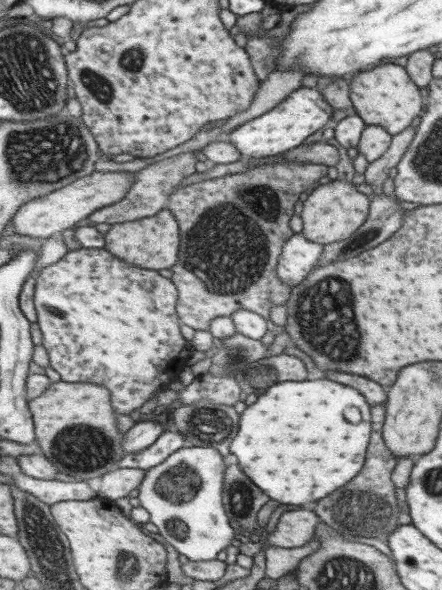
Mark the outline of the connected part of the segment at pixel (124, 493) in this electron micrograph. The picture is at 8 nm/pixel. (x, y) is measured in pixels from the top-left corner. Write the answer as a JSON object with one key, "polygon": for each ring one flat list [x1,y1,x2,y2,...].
{"polygon":[[118,467,101,478,98,496,112,500,128,497,134,489,139,489,145,477,144,469]]}

